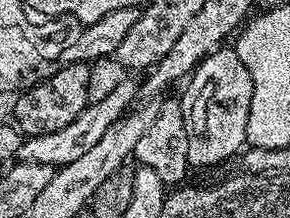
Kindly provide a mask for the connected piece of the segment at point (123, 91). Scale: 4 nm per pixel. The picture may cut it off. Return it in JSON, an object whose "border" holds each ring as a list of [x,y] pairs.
{"border":[[[124,77],[121,85],[109,93],[109,97],[104,97],[102,101],[96,103],[88,102],[87,108],[79,114],[73,122],[65,125],[65,129],[57,129],[57,133],[45,133],[44,135],[33,135],[24,138],[18,158],[32,163],[44,163],[47,167],[58,169],[77,161],[77,157],[85,157],[101,137],[105,137],[105,129],[109,129],[118,119],[123,118],[132,108],[131,101],[137,95],[137,83],[131,77]]]}

